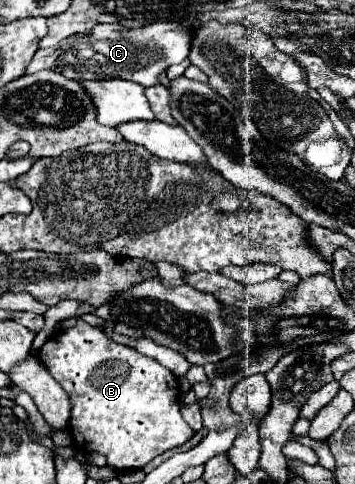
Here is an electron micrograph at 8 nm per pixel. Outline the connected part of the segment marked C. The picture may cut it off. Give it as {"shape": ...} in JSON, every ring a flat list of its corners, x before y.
{"shape":[[155,22,141,28,125,28,121,24,97,24,85,34,75,34,61,40,53,48,37,50,25,74,55,70,71,80,109,80,125,78,141,86,153,86,159,74,169,66,183,62,189,56,193,28,187,22]]}

